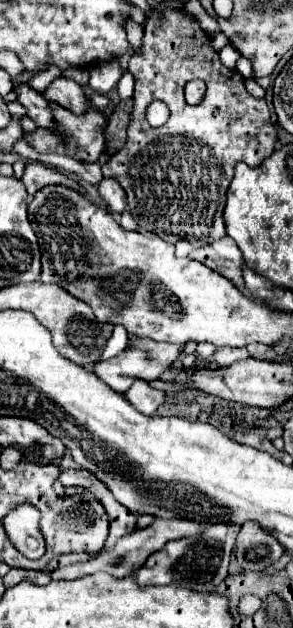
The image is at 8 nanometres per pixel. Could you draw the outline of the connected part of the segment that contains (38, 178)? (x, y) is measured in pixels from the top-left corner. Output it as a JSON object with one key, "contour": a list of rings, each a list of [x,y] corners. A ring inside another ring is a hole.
{"contour":[[[32,162],[32,164],[26,166],[22,184],[26,186],[26,190],[28,190],[30,196],[34,196],[38,190],[42,190],[42,186],[48,186],[48,184],[62,184],[62,186],[74,188],[80,194],[86,196],[86,190],[76,180],[72,180],[66,174],[62,174],[62,172],[54,170],[54,168],[48,168],[48,166],[40,164],[40,162]]]}

